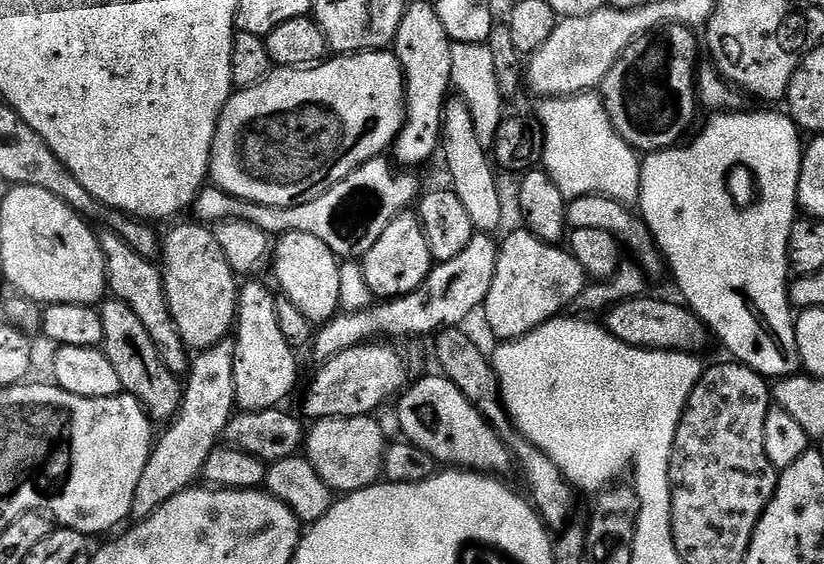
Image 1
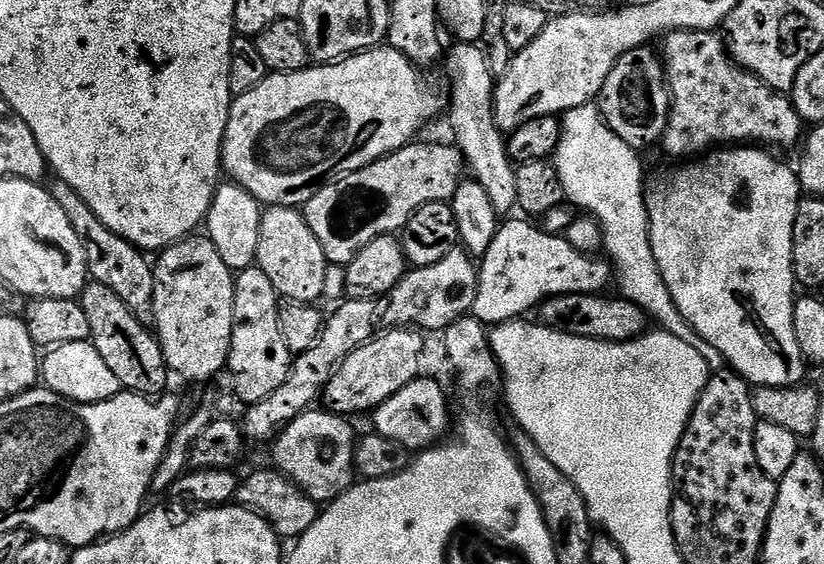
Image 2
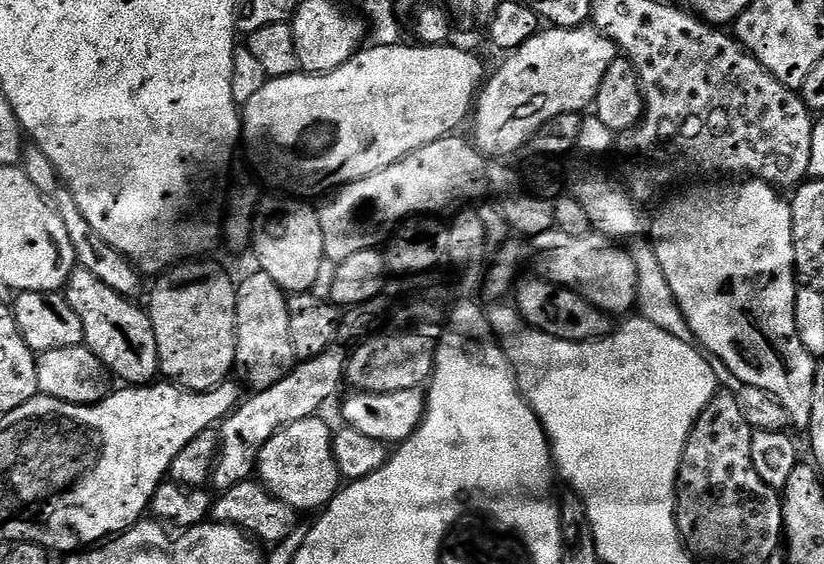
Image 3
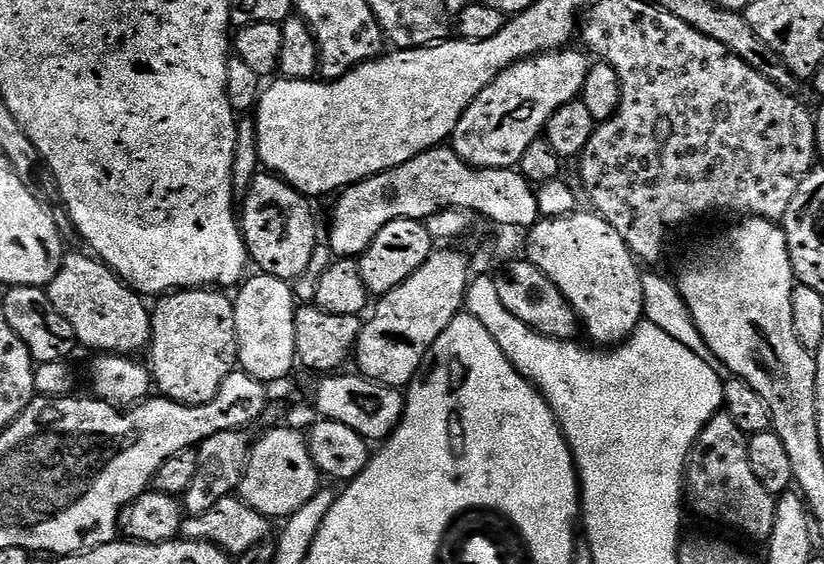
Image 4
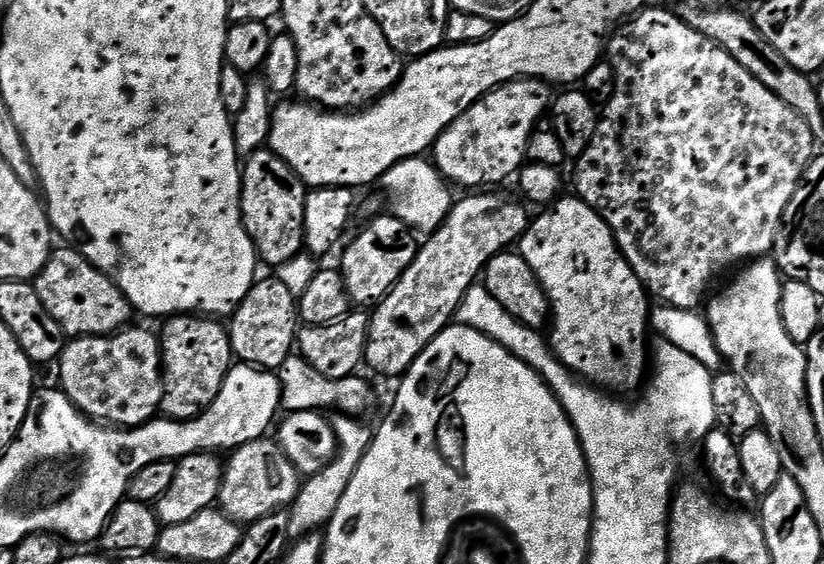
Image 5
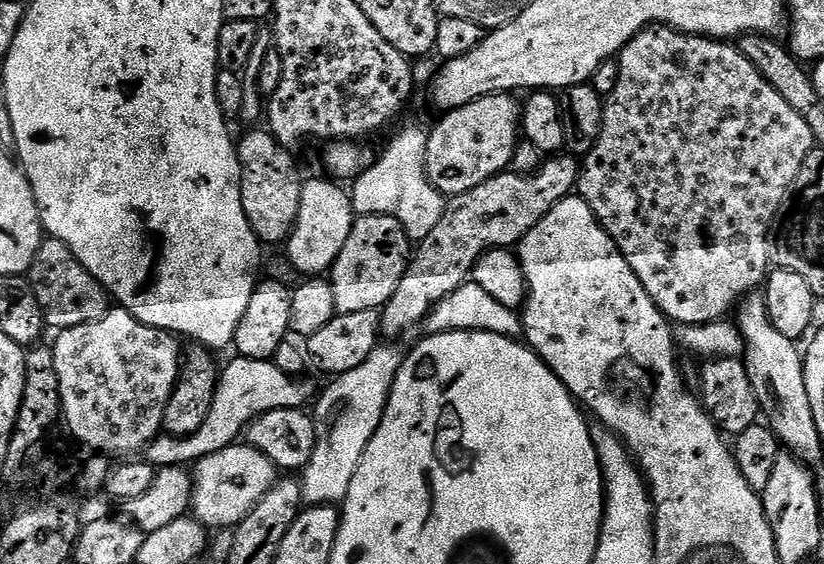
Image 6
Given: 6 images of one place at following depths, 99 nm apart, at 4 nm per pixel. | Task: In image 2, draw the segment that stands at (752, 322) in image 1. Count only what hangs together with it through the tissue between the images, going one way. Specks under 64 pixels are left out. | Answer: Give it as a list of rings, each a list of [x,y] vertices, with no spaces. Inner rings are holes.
[[[724,146],[712,150],[695,162],[688,162],[685,168],[676,168],[646,188],[648,202],[648,225],[650,226],[650,242],[654,250],[654,258],[658,258],[658,270],[662,270],[662,278],[666,278],[666,286],[670,286],[670,294],[676,303],[676,309],[684,315],[686,322],[704,340],[705,345],[713,348],[720,356],[728,359],[727,367],[741,375],[749,385],[762,388],[795,388],[803,385],[806,361],[802,350],[798,350],[798,338],[794,334],[794,297],[798,292],[796,276],[792,272],[792,235],[794,234],[794,218],[796,206],[802,199],[799,175],[788,164],[779,160],[779,155],[760,146]]]

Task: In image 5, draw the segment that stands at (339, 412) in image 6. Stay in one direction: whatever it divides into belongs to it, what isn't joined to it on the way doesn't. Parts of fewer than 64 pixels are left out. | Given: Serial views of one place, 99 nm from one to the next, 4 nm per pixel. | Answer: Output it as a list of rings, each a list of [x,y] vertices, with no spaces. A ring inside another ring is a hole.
[[[336,414],[331,417],[331,422],[338,445],[337,454],[322,471],[303,481],[300,492],[287,509],[289,537],[299,538],[309,536],[311,532],[320,532],[332,521],[338,502],[342,502],[342,494],[346,494],[346,486],[350,486],[350,478],[354,478],[354,470],[358,470],[358,462],[362,462],[372,444],[373,429],[368,429],[357,417]]]

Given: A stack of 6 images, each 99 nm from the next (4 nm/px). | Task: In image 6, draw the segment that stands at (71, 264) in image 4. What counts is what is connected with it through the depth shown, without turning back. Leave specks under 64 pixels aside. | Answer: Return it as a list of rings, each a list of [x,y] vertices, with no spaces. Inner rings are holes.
[[[45,238],[40,243],[26,279],[38,298],[38,306],[42,306],[44,322],[49,329],[63,330],[98,322],[98,318],[107,314],[110,307],[108,291],[93,278],[86,266],[82,266],[82,262],[78,262],[78,258],[74,258],[70,246],[66,246],[61,240]]]

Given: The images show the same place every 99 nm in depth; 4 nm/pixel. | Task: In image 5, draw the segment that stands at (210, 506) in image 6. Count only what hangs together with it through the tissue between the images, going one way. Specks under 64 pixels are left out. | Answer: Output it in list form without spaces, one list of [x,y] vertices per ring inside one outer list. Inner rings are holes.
[[[265,438],[243,444],[227,457],[224,465],[224,477],[220,487],[218,507],[220,511],[247,526],[277,510],[291,505],[302,487],[302,477],[296,471],[290,458],[280,449],[275,439]]]

